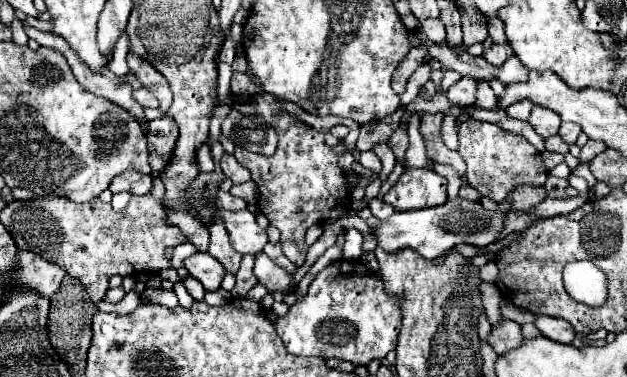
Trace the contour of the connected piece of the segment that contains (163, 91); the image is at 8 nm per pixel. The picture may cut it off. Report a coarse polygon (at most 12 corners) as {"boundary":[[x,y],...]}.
{"boundary":[[127,56],[131,72],[153,90],[165,114],[173,100],[167,80],[149,62]]}

